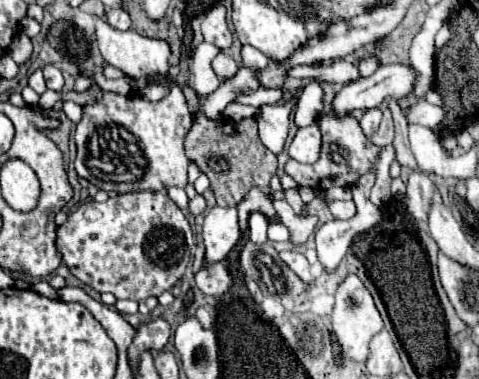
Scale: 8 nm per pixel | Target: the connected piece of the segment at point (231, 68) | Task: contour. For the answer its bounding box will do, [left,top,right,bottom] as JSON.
[212,52,238,80]

